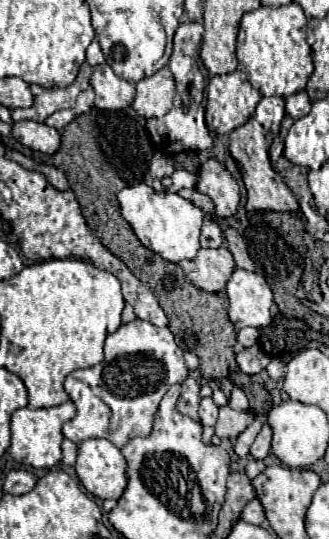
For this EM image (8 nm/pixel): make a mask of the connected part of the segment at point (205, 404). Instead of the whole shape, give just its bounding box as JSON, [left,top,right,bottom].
[199,397,219,425]

